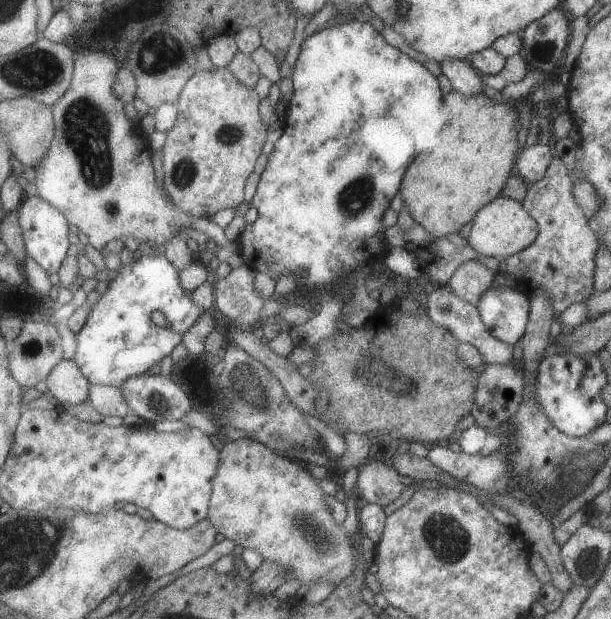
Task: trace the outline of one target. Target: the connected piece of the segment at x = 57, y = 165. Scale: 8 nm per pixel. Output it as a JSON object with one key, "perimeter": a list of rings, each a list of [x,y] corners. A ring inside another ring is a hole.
{"perimeter":[[[85,47],[85,49],[76,49],[76,52],[78,57],[74,59],[71,83],[69,83],[67,91],[65,91],[65,93],[55,101],[55,104],[50,107],[54,127],[53,139],[51,139],[51,143],[49,143],[49,147],[47,147],[45,157],[43,157],[37,165],[32,166],[35,171],[35,177],[32,184],[35,187],[38,196],[45,199],[45,201],[52,207],[55,207],[63,217],[65,217],[68,225],[74,225],[78,231],[83,232],[91,247],[99,251],[99,253],[101,253],[101,249],[103,249],[109,241],[121,240],[123,235],[133,237],[136,244],[146,243],[150,246],[154,246],[155,244],[163,246],[167,241],[173,239],[173,237],[177,239],[184,238],[183,230],[189,226],[189,223],[191,223],[194,218],[189,215],[189,213],[177,209],[164,189],[161,189],[161,187],[155,183],[155,175],[150,161],[152,152],[148,145],[147,135],[144,135],[141,131],[138,120],[131,121],[131,119],[125,115],[123,112],[124,104],[119,101],[119,99],[113,95],[113,91],[111,91],[111,85],[115,83],[115,75],[117,75],[119,67],[117,61],[115,61],[115,57],[113,57],[111,53],[101,51],[101,49],[89,49],[89,47]]]}

